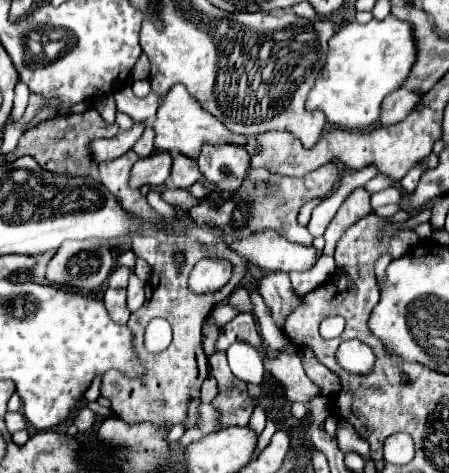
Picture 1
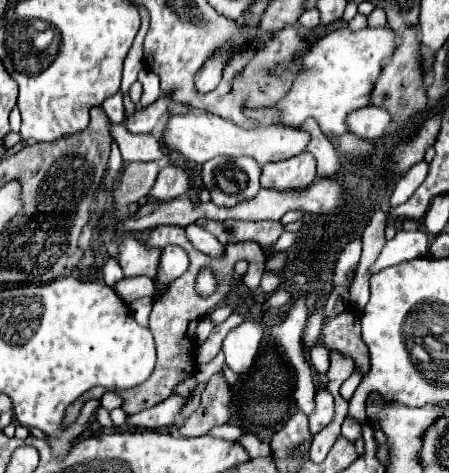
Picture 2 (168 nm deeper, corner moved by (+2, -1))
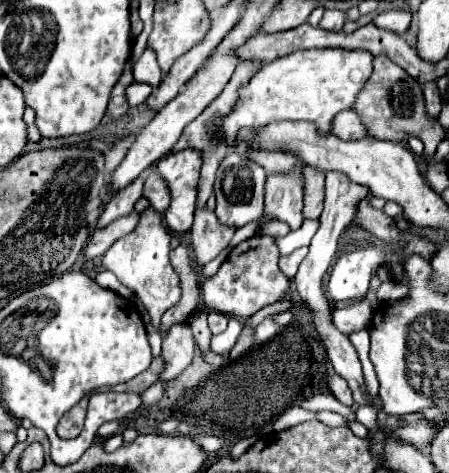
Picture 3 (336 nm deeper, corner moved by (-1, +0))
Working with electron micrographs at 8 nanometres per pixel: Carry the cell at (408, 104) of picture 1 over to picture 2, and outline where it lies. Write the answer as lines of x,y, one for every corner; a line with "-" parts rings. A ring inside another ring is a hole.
367,106
361,108
353,114
349,114
347,118
347,128
349,132
353,132
359,138
379,138
387,132
387,128
391,126
391,112
387,108
381,106

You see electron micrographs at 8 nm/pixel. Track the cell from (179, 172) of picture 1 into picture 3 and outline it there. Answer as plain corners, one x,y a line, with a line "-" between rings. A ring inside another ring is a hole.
152,171
146,181
144,181
144,191
142,195
150,201
150,205
158,211
158,213
164,213
170,205
170,193
166,189
166,183
164,179
158,175
158,171

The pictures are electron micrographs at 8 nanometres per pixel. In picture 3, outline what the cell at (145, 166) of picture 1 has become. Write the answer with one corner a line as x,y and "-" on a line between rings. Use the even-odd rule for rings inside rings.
138,177
134,183
130,183
122,191
118,191
110,199
106,209
102,211
102,215
98,219
98,227
106,227
108,223
112,223
124,215
130,215
134,211
134,203
142,197
142,185
144,185
144,177

